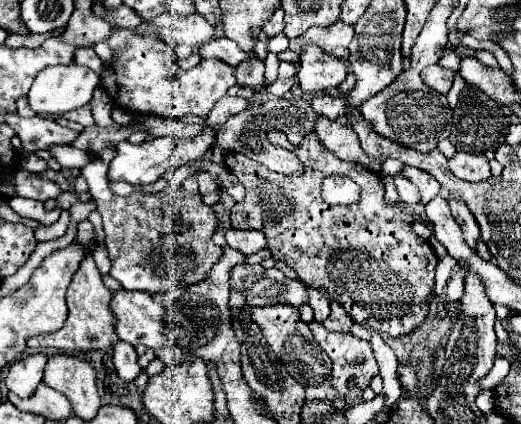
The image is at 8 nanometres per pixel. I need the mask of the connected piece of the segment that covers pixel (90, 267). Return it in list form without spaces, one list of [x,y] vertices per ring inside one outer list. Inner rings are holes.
[[[87,256],[79,270],[73,274],[73,280],[67,288],[67,308],[69,308],[69,316],[65,320],[65,326],[53,334],[47,336],[37,336],[33,340],[29,340],[29,348],[57,348],[63,352],[89,352],[89,350],[107,350],[111,348],[119,338],[115,334],[115,318],[113,318],[113,310],[109,306],[111,302],[111,290],[105,288],[101,274],[93,262],[91,256]]]

